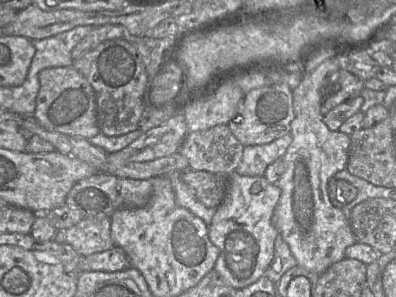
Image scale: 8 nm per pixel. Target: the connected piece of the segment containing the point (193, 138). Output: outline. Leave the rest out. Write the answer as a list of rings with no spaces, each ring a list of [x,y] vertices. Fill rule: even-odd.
[[[221,124],[205,130],[188,132],[178,152],[188,160],[191,170],[230,175],[242,159],[243,148],[244,146],[232,134],[228,125]]]

